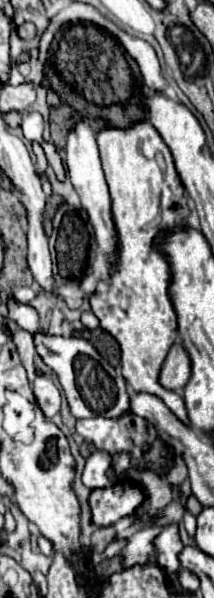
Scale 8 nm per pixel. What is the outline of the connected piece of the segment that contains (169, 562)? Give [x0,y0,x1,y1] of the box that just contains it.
[153,524,183,572]

